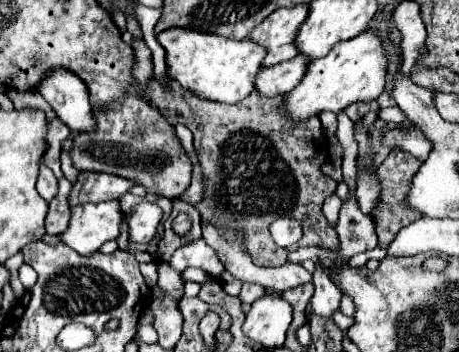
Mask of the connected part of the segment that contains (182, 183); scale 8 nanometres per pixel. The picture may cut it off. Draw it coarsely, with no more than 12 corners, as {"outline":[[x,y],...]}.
{"outline":[[132,39],[128,91],[74,135],[78,171],[162,197],[190,185],[174,127],[146,99],[152,51]]}

